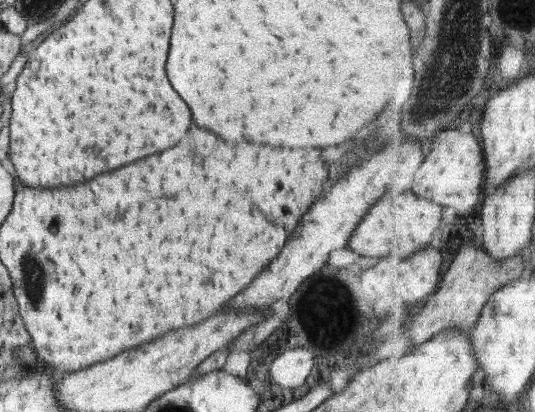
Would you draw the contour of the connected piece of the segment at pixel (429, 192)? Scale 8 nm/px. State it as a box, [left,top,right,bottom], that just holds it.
[415,129,488,216]

